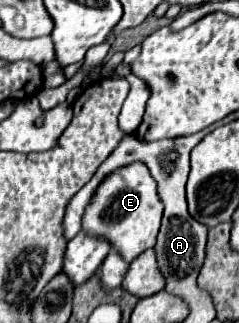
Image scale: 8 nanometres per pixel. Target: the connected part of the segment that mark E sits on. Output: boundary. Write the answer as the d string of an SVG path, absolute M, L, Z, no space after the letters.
M133 162L131 166L125 166L101 182L83 216L83 230L87 234L105 236L113 250L119 250L127 262L133 262L135 256L155 246L161 218L163 202L157 194L157 182L151 178L149 170L141 166L141 162Z

